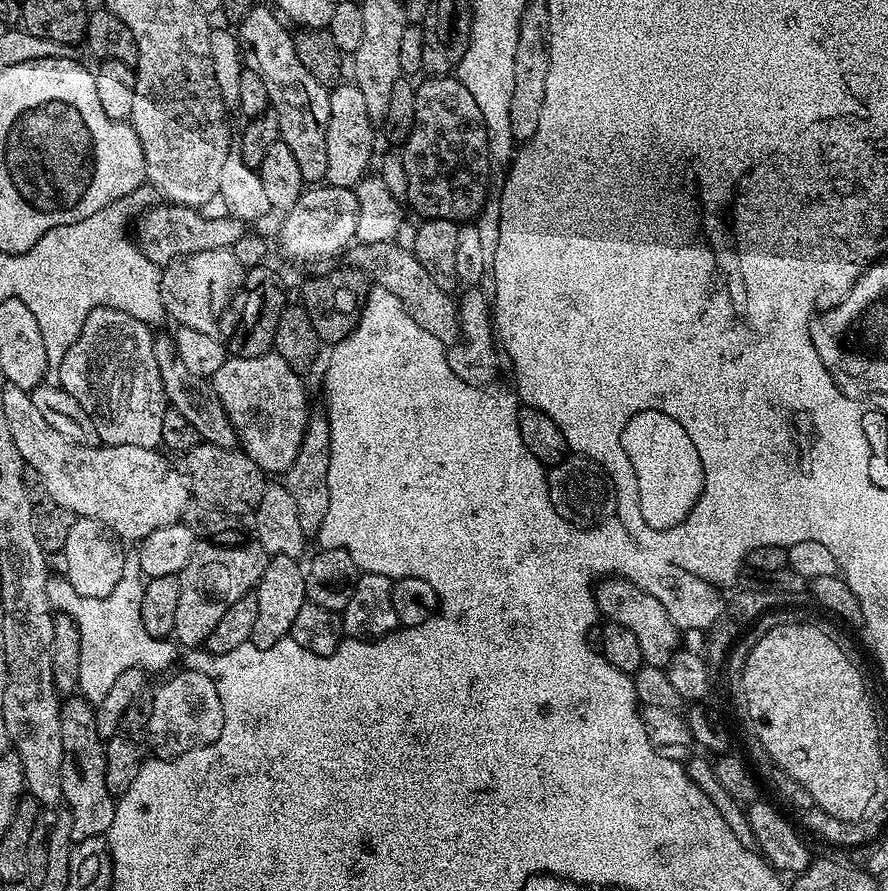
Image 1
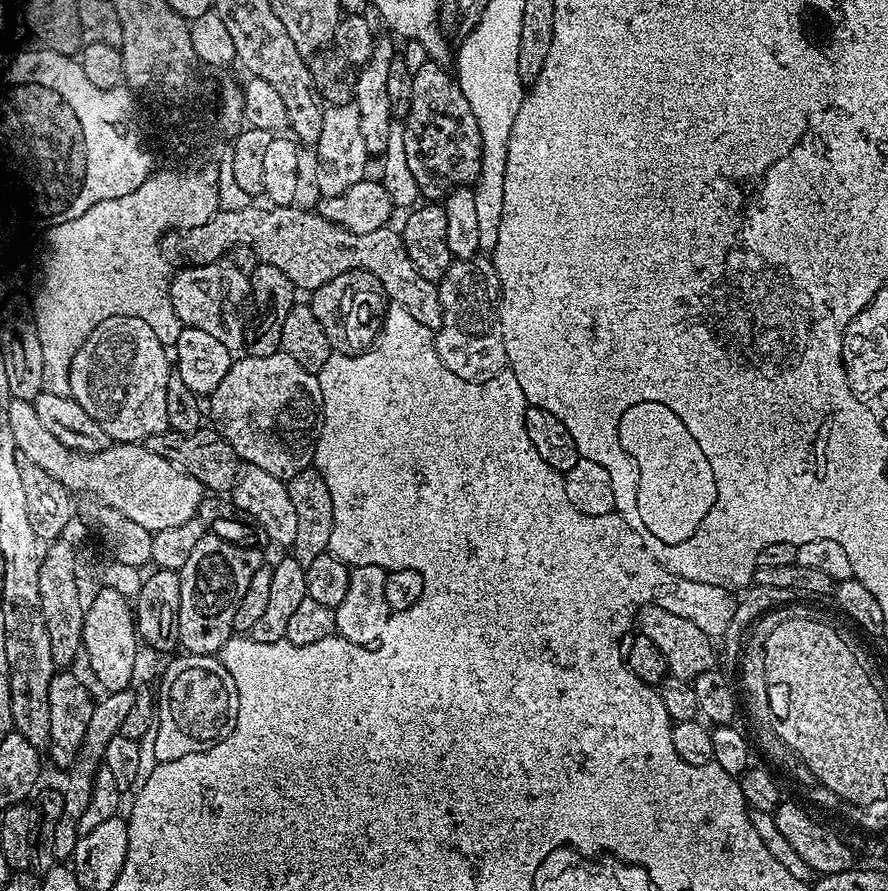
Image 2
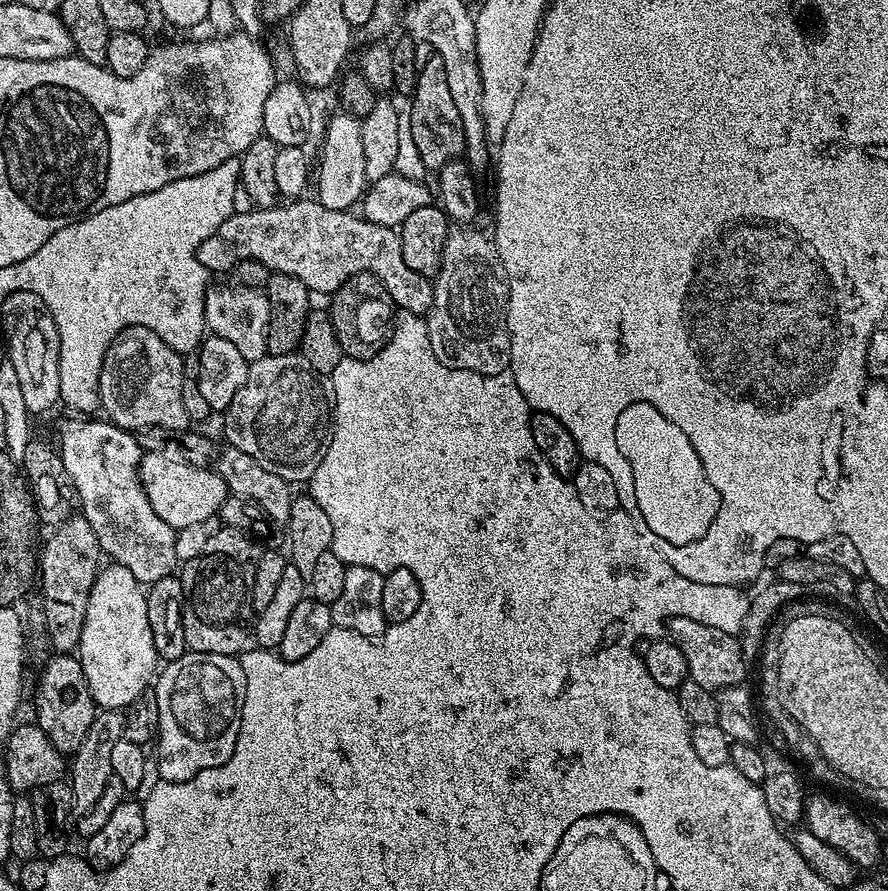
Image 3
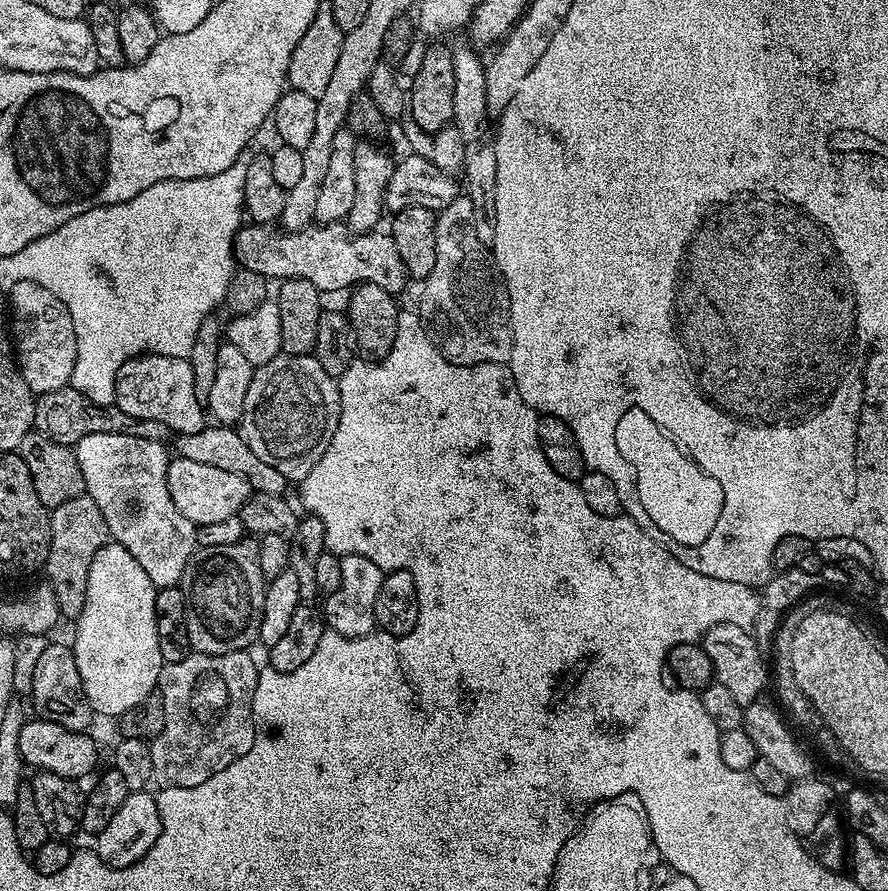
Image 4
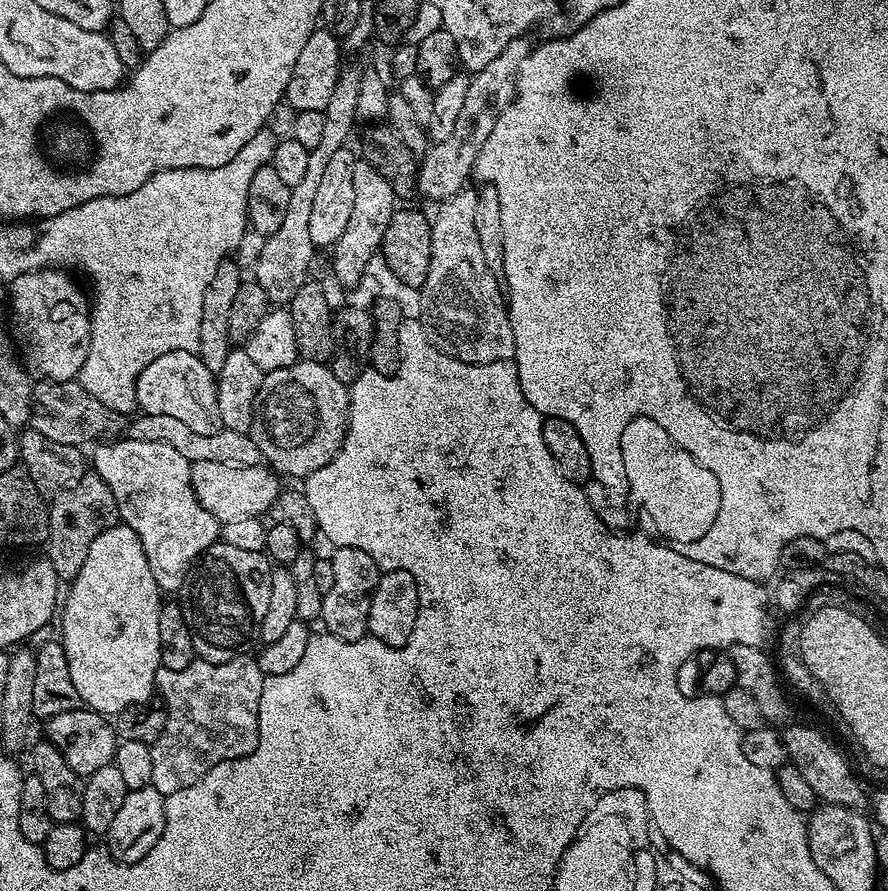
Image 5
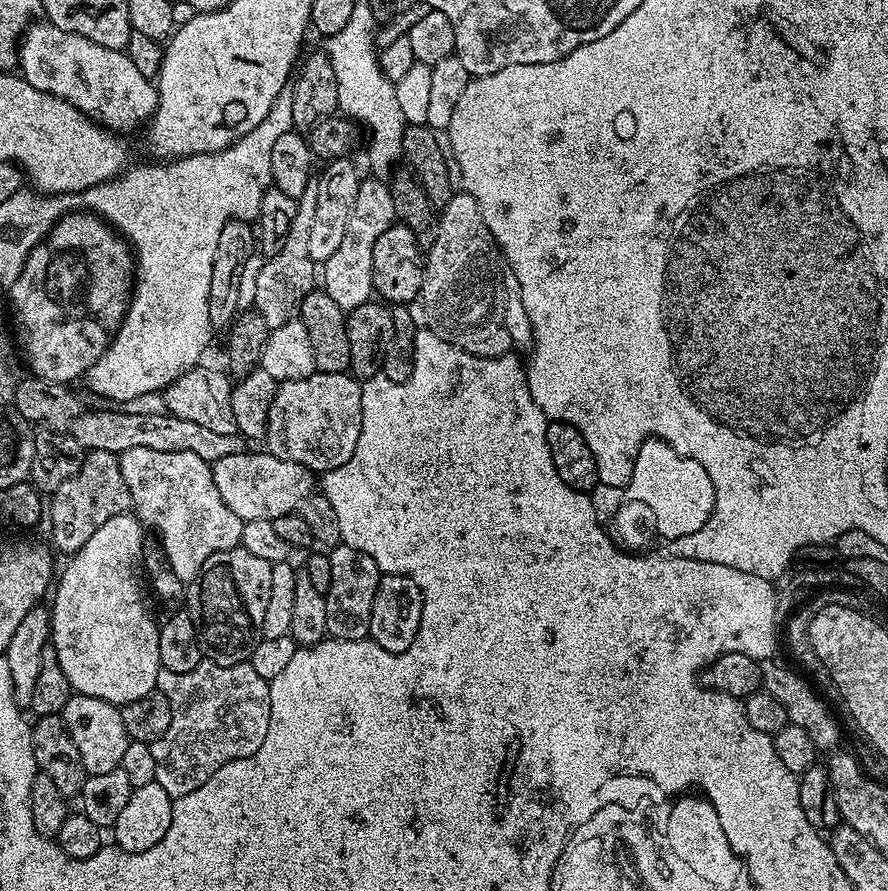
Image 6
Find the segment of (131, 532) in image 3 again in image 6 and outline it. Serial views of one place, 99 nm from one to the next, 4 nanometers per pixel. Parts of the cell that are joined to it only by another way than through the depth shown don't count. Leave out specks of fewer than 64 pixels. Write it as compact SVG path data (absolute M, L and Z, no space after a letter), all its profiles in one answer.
M138 446L135 450L126 450L119 453L120 469L122 470L122 478L126 478L126 490L130 490L130 498L132 499L132 508L134 515L141 524L152 528L160 535L159 547L164 553L165 560L168 561L170 570L174 570L174 574L179 580L191 582L195 580L196 575L202 570L202 562L206 562L206 558L210 558L210 554L218 554L222 550L230 550L237 547L243 538L243 526L245 521L238 518L238 514L234 514L234 510L230 510L230 506L226 506L226 502L222 502L222 496L218 494L218 490L214 486L214 478L212 477L212 466L209 461L198 458L198 454L193 452L175 452L174 450L145 450L143 446Z

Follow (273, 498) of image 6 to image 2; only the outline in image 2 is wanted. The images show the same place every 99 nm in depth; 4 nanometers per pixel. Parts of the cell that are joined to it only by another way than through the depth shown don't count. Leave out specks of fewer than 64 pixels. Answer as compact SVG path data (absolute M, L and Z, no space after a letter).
M13 398L8 409L10 428L14 430L14 440L21 450L28 452L29 457L53 475L59 476L66 484L96 492L109 504L123 509L130 522L138 522L138 526L147 532L155 534L182 526L197 515L200 501L206 496L204 485L183 468L177 468L166 458L154 454L143 443L117 443L93 454L73 452L58 442L50 430L46 430L46 426L38 419L38 410L33 401Z

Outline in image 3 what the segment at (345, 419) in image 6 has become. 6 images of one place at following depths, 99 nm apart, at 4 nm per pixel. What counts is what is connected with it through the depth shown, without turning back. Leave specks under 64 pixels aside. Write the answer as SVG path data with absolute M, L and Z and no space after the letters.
M291 352L290 354L282 354L281 356L266 355L261 360L254 360L249 363L248 377L242 386L242 390L238 390L238 394L234 394L234 402L230 402L230 406L222 413L222 420L224 420L224 436L228 439L227 443L231 447L242 450L246 454L250 454L261 464L265 464L267 468L274 474L278 474L281 478L289 482L301 480L307 482L311 480L314 470L318 470L318 462L322 462L324 452L328 449L328 441L330 439L330 429L334 424L334 404L330 399L329 389L326 387L325 381L322 379L319 371L304 368L303 355Z

